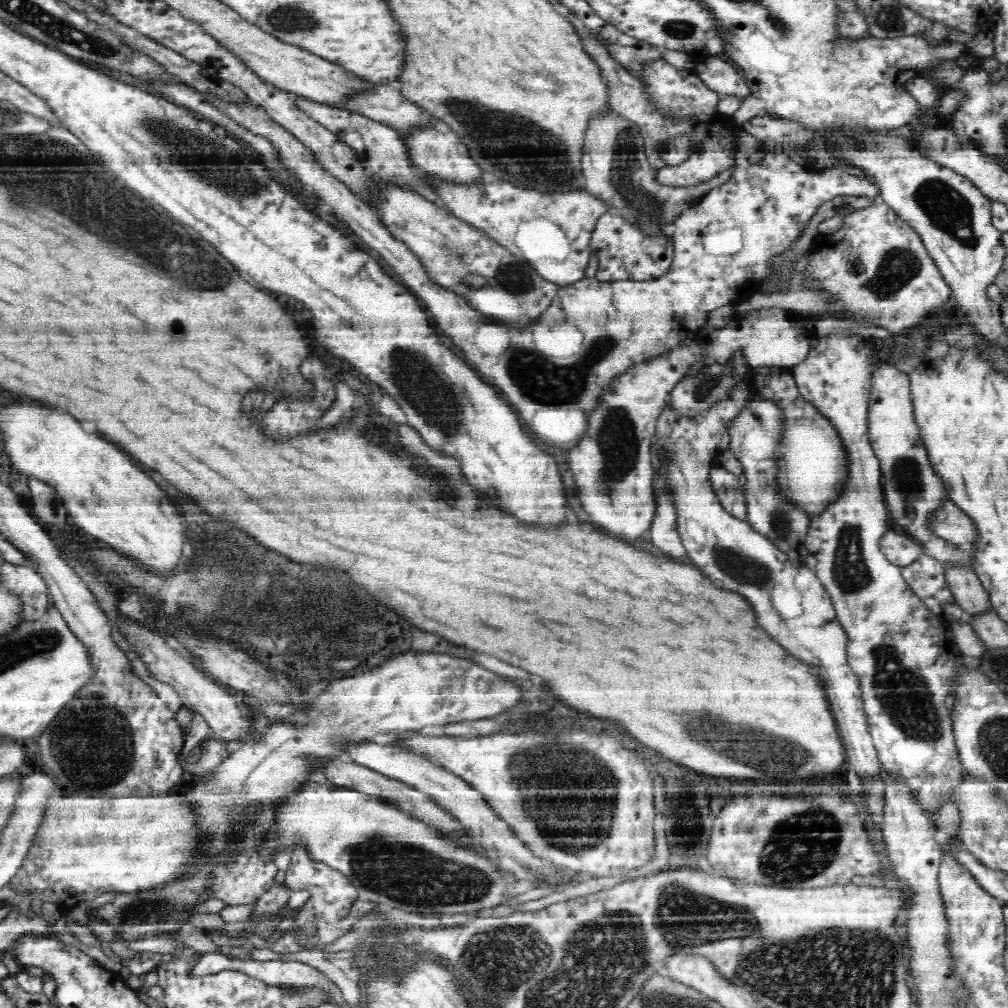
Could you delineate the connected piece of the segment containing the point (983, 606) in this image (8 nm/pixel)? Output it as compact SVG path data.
M945 567L945 579L965 617L992 611L989 593L970 567Z

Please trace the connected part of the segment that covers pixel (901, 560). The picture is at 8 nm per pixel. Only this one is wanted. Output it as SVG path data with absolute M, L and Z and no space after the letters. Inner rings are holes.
M888 530L881 539L882 554L896 566L908 566L924 554L924 549L905 533L897 534L893 530Z

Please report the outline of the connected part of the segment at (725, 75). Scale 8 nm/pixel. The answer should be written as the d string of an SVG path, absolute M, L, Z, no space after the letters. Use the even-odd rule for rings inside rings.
M709 57L694 70L703 83L721 97L734 95L743 98L750 94L749 86L730 64L717 57Z

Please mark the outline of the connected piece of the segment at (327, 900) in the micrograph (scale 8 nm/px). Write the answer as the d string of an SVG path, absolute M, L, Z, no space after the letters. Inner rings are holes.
M295 847L292 851L288 879L290 880L288 886L292 890L306 890L312 895L297 914L314 914L314 916L320 916L326 922L332 923L332 920L339 921L342 918L346 918L350 914L350 910L352 910L352 904L359 900L358 891L350 883L347 876L344 876L338 870L334 870L334 868L324 862L314 860L304 847Z

